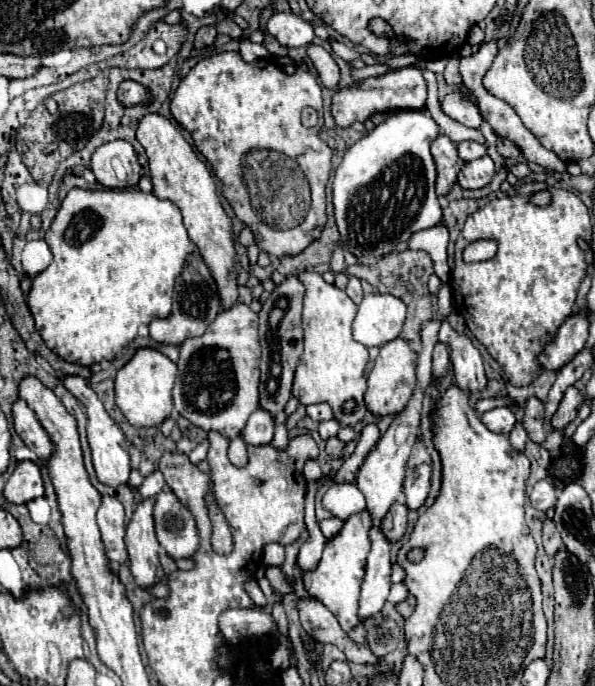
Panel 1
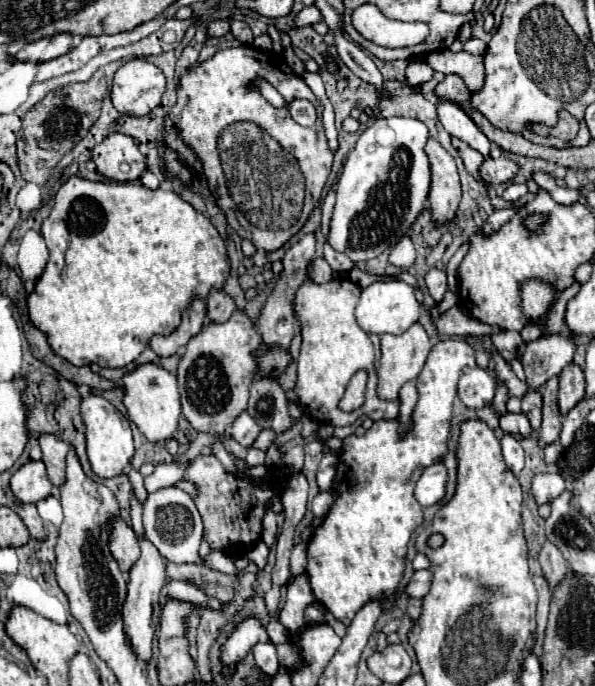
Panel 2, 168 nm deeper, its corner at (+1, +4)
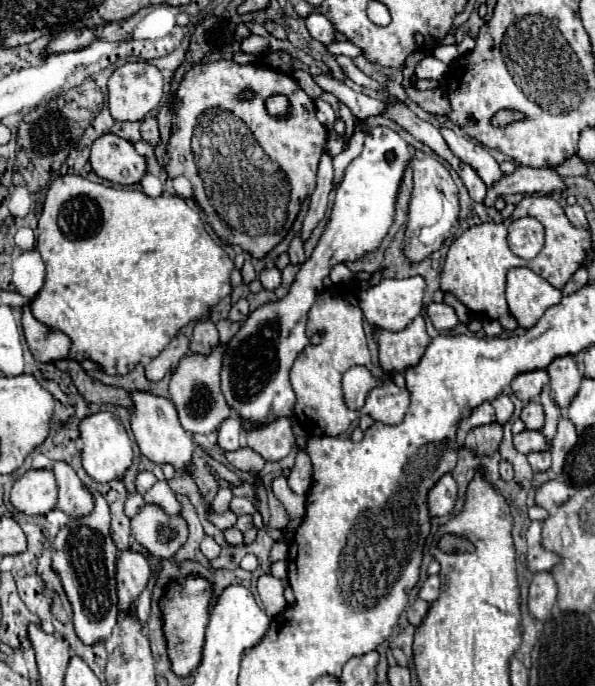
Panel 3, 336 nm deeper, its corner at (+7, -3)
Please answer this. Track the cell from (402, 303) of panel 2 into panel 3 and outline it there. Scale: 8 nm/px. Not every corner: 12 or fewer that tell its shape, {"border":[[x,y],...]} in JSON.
{"border":[[382,279],[360,293],[368,323],[404,329],[422,313],[426,279]]}

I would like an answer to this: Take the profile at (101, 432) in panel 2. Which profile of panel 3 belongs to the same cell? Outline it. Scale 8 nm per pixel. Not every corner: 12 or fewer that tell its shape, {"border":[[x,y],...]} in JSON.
{"border":[[114,413],[80,423],[82,465],[98,483],[122,479],[132,443]]}

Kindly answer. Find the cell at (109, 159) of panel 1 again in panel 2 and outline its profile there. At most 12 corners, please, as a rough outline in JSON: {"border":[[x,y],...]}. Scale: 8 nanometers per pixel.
{"border":[[126,134],[94,146],[98,174],[118,182],[138,180],[144,154]]}

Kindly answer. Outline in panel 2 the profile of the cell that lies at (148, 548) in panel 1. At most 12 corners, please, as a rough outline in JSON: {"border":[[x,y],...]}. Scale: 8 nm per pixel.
{"border":[[148,538],[130,568],[126,636],[140,660],[160,622],[164,560]]}

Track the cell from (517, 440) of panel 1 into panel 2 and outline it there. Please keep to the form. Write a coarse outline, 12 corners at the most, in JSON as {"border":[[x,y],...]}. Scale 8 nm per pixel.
{"border":[[512,434],[502,436],[502,454],[518,476],[524,450]]}

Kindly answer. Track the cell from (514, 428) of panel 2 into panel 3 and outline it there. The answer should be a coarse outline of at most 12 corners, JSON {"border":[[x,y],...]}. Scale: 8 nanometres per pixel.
{"border":[[528,429],[514,435],[514,447],[524,455],[550,451],[540,431]]}

